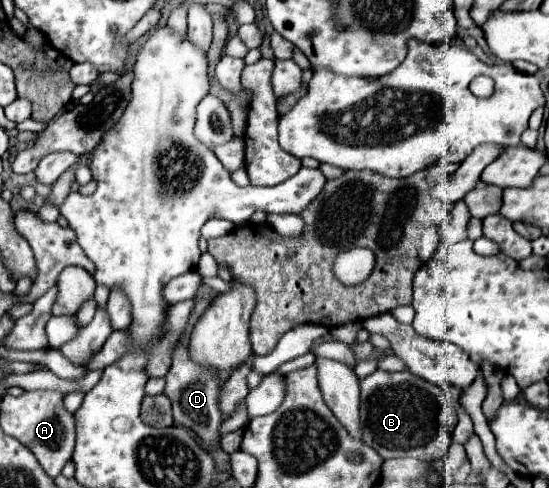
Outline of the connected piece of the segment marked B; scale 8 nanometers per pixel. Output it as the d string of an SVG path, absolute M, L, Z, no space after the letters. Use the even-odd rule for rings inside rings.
M374 371L372 375L360 379L360 389L362 441L368 447L376 449L382 459L416 457L422 461L434 461L446 457L446 451L452 441L452 431L458 423L448 391L426 383L424 379L408 371ZM428 419L438 421L426 423Z

